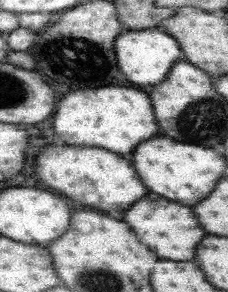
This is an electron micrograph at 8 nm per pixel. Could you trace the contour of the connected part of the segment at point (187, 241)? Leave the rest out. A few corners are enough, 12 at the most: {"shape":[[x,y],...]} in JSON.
{"shape":[[146,199],[124,221],[158,257],[194,261],[206,237],[194,211]]}

